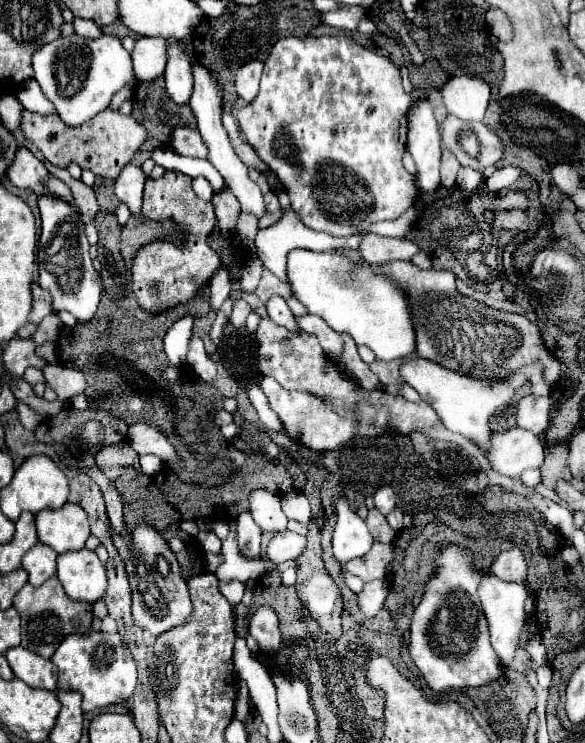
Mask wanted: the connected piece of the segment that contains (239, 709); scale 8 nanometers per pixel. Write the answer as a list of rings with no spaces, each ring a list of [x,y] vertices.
[[[238,681],[238,697],[236,697],[236,707],[234,707],[234,719],[240,719],[246,725],[246,717],[248,717],[248,687],[244,681]]]

